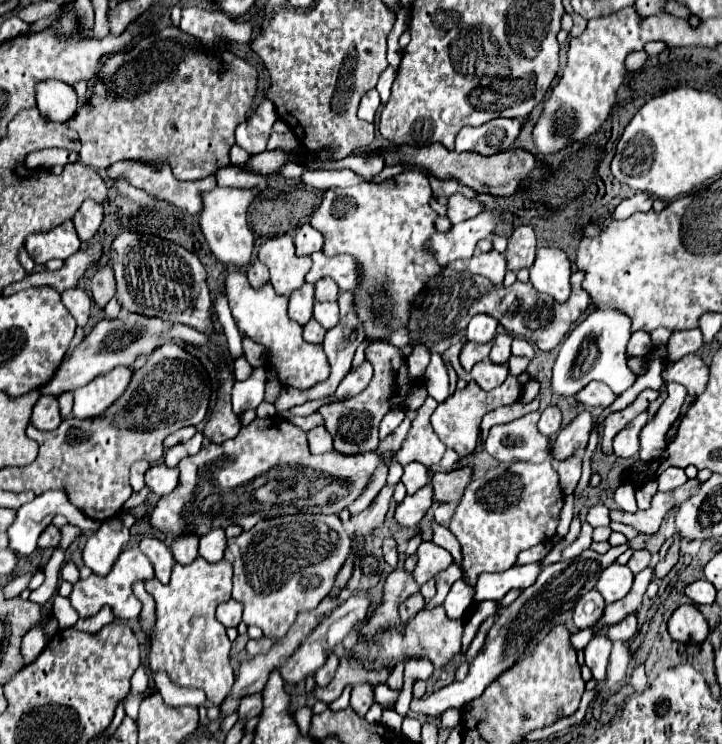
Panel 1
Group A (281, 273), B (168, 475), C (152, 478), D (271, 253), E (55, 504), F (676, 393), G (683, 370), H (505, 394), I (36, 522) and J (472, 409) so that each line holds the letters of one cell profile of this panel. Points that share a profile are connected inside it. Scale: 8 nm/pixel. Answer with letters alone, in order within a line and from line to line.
A D
B C
E I
F
G
H J

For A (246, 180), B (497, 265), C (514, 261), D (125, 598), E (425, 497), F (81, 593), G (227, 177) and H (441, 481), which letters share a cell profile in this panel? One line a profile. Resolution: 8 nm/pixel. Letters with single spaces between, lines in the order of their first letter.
A G
B
C
D F
E
H

